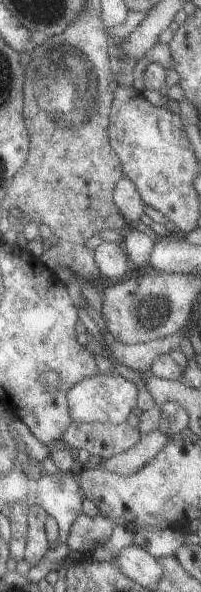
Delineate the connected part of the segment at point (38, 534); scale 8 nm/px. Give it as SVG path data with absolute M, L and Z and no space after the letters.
M38 504L28 506L28 532L26 532L26 548L24 548L24 562L32 568L38 566L44 554L50 550L44 538L44 524L46 520L46 510Z

